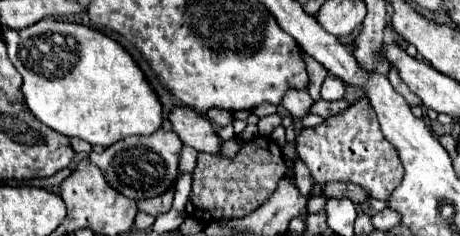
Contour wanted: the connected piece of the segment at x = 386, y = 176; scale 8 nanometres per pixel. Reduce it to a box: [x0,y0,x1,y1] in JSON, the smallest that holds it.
[296,98,402,200]

